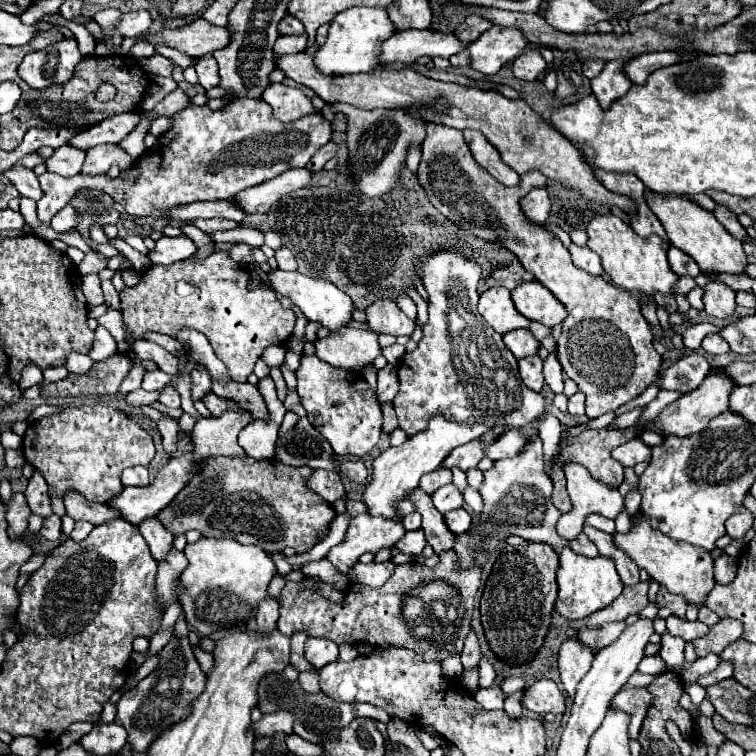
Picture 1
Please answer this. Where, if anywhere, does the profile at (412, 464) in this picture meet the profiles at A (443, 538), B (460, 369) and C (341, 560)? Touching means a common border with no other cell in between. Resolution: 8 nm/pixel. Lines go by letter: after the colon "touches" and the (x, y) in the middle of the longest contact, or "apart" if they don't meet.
A: touches (411, 491)
B: touches (449, 420)
C: touches (380, 516)

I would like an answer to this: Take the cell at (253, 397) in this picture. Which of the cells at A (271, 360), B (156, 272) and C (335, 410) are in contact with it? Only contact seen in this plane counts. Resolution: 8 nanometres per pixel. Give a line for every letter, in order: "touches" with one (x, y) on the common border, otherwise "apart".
A: apart
B: touches (237, 381)
C: apart

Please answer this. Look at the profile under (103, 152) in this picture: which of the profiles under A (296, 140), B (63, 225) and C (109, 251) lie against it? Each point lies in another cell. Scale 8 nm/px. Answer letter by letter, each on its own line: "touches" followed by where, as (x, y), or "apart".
A: touches (92, 175)
B: apart
C: apart

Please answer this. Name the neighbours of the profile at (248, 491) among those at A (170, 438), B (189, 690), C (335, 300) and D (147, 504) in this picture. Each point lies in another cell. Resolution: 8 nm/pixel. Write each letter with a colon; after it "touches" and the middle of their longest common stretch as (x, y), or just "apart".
A: apart
B: apart
C: apart
D: touches (182, 488)

